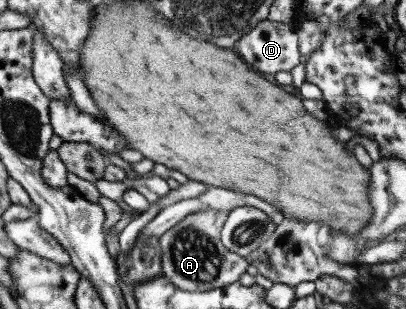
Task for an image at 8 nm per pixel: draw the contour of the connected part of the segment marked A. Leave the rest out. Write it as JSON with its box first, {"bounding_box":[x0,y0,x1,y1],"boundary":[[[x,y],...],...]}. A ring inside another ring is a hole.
{"bounding_box":[160,207,248,291],"boundary":[[[206,207],[206,210],[186,216],[182,222],[160,236],[162,276],[184,291],[208,291],[239,282],[247,271],[248,260],[229,251],[220,242],[222,227],[228,223],[230,215],[226,211]]]}

